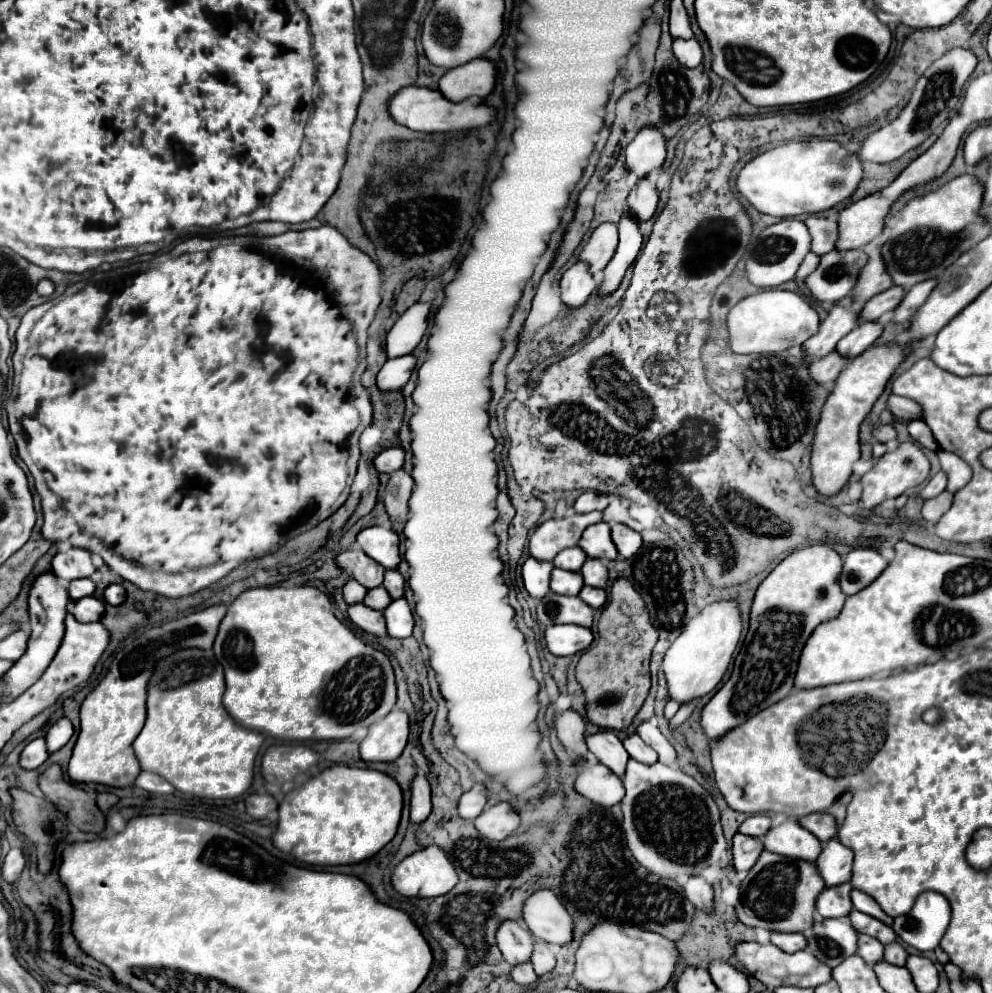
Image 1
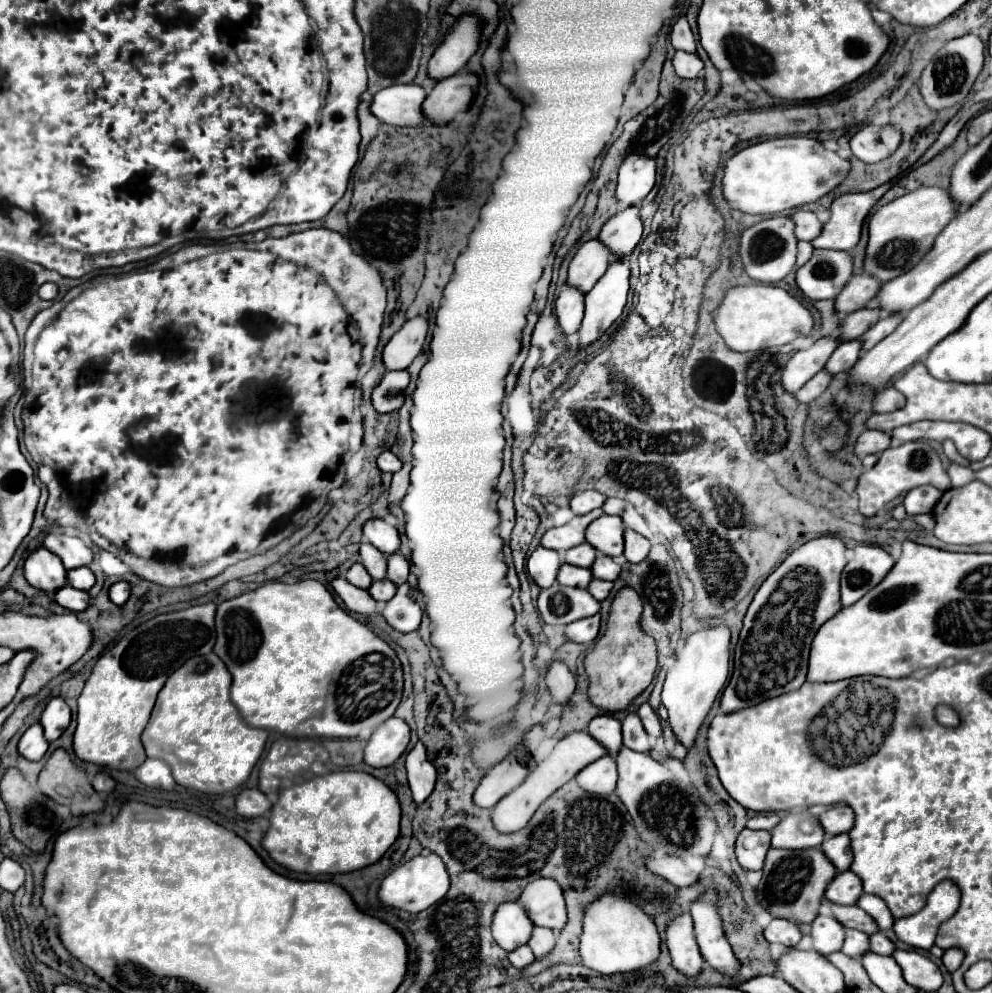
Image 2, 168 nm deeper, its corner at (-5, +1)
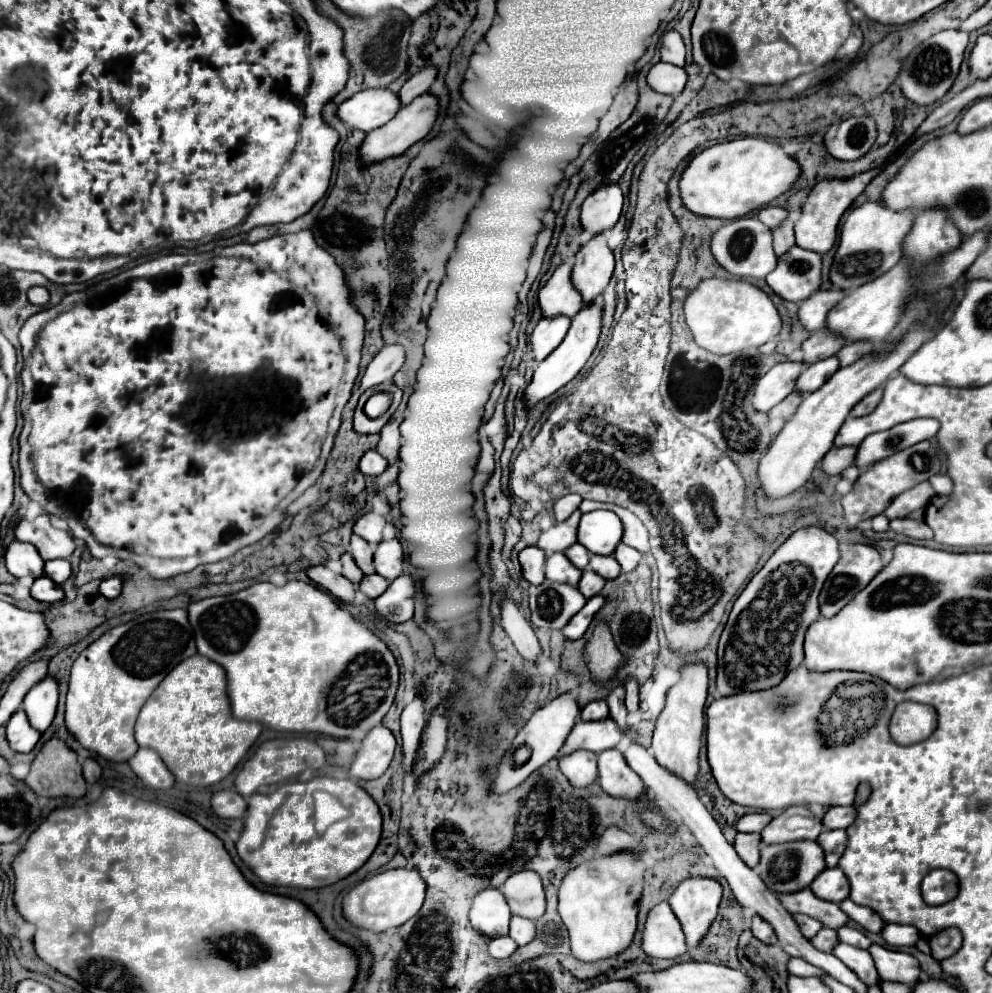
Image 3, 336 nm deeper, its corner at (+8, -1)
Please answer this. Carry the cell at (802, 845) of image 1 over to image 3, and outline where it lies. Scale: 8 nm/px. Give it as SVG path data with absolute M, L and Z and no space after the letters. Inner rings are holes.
M788 807L782 815L774 817L760 835L766 845L772 845L800 839L816 839L820 833L822 821L812 811L808 811L808 807Z

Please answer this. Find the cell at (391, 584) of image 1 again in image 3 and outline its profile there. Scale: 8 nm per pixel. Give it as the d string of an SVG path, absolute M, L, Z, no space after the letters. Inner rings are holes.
M398 539L378 543L378 549L374 553L374 567L376 567L376 573L386 577L388 581L392 581L400 573L404 573L404 549L402 549L402 543Z

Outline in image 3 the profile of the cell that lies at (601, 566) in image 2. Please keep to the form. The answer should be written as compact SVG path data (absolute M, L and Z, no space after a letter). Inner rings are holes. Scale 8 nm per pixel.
M592 555L590 563L588 563L588 569L596 571L598 575L602 575L604 579L616 579L620 575L620 565L616 563L616 559L610 555L610 557L604 557L604 555Z

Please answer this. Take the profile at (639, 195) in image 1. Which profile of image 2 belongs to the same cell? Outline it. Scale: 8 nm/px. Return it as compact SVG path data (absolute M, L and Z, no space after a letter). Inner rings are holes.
M627 205L613 219L609 219L599 233L599 239L611 249L613 257L627 259L635 245L641 241L643 221L641 221L641 205Z

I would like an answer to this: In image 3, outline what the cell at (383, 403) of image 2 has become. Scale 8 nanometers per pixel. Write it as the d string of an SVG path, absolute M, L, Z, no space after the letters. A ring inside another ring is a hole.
M374 387L374 389L368 389L368 391L362 393L362 397L360 397L358 405L356 405L356 411L354 411L354 419L352 419L352 427L354 427L356 433L362 433L362 435L380 433L380 429L390 421L392 413L396 411L396 407L398 407L398 403L400 403L398 399L396 399L396 403L392 403L392 407L390 407L382 417L378 417L378 419L368 419L368 417L364 415L364 403L366 403L376 391L386 391L386 389L390 389L390 387Z

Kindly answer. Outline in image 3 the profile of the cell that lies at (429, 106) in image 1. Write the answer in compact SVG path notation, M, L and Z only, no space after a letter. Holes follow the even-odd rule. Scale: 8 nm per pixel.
M368 89L346 99L336 115L340 121L358 131L372 131L388 123L400 109L400 99L388 89Z

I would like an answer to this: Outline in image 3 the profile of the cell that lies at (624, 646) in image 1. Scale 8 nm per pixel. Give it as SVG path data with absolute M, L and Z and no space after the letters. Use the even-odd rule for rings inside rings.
M600 623L592 639L586 643L584 659L592 675L596 675L596 679L610 679L616 673L616 667L624 663L624 655L616 651L616 645L612 643L612 635L606 623Z

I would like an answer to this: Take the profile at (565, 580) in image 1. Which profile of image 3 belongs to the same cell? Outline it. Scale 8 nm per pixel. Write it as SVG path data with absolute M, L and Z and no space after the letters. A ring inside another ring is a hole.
M552 553L546 559L546 577L552 581L578 585L582 571L570 563L570 559L564 553Z

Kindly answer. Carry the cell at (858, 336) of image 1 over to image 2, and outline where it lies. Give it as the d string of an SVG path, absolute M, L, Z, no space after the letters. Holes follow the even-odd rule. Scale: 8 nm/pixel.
M863 339L843 341L843 343L833 351L833 355L829 357L825 369L827 369L829 373L833 373L833 375L837 375L839 371L851 369L851 367L857 363L857 359L859 359L859 353L861 353L861 347L863 347L861 341L863 341Z

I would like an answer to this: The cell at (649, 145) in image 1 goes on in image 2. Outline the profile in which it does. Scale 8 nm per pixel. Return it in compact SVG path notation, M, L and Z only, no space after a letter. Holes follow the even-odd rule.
M629 153L619 167L619 183L617 183L617 199L621 205L633 205L645 199L645 195L653 189L657 177L657 161L655 157Z

